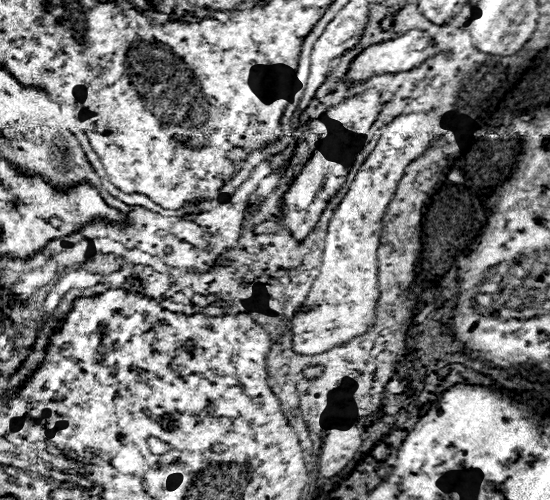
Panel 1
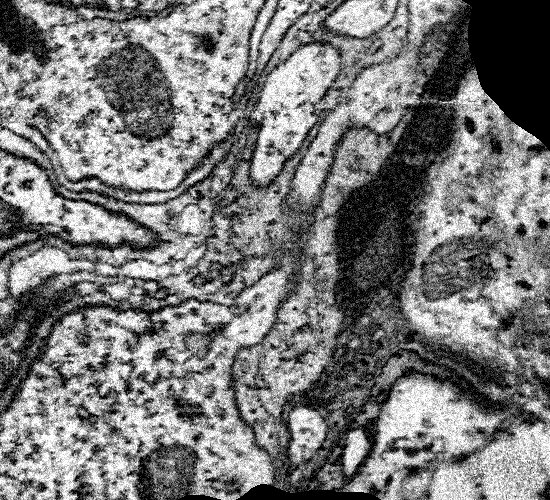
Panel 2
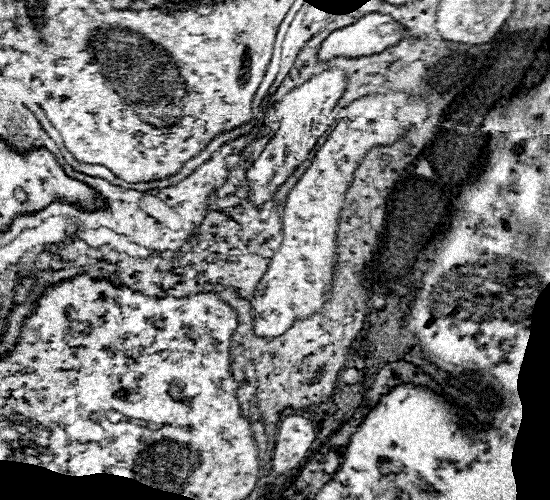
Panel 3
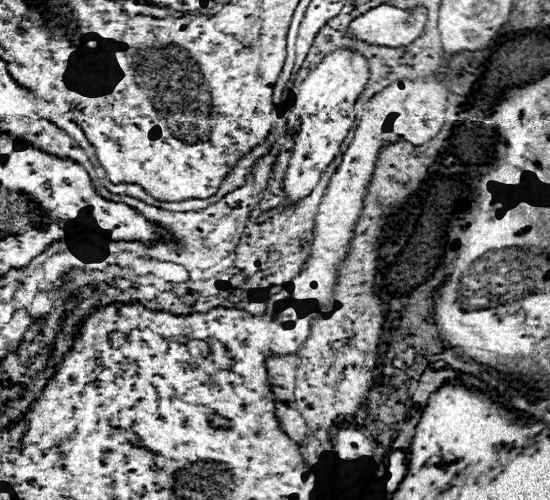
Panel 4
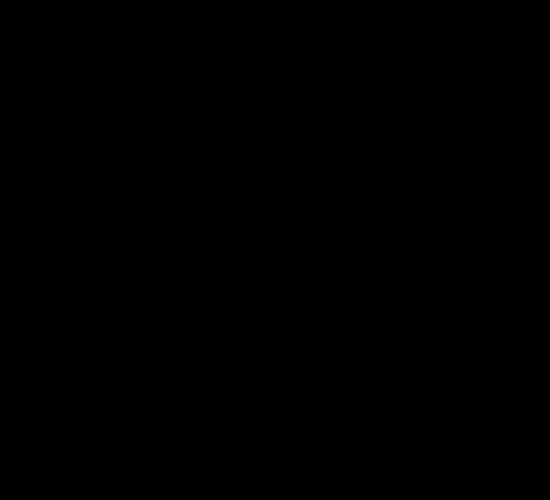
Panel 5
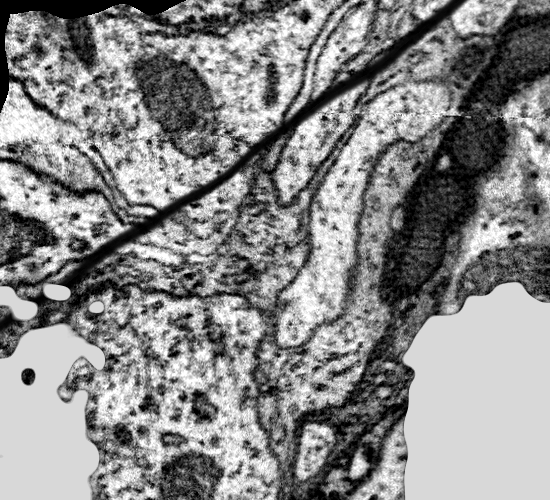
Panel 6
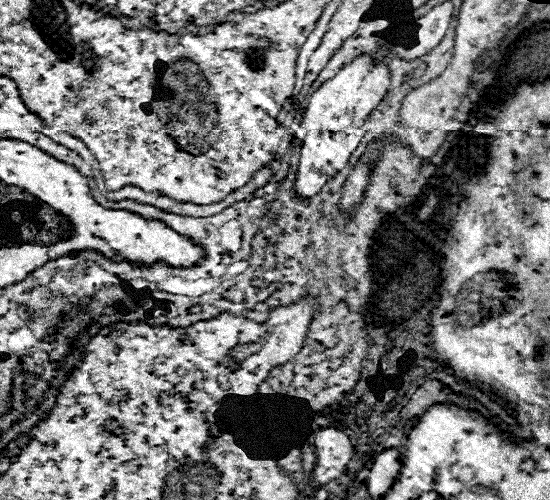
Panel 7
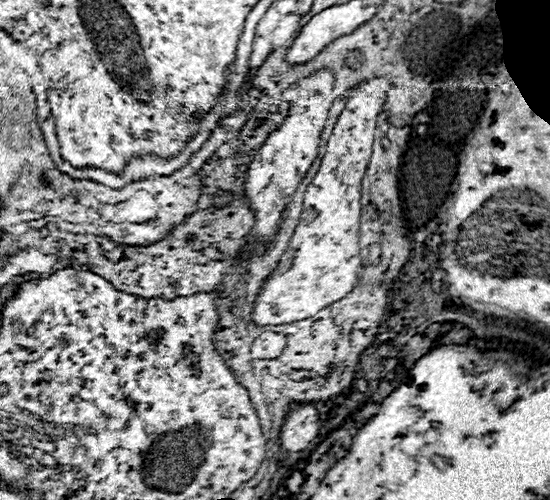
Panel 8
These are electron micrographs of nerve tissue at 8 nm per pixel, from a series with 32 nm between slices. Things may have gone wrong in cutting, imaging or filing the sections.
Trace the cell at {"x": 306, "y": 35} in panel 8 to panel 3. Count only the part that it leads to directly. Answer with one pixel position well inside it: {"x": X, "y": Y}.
{"x": 370, "y": 36}

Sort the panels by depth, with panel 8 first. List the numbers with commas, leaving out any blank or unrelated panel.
8, 1, 3, 6, 4, 2, 7

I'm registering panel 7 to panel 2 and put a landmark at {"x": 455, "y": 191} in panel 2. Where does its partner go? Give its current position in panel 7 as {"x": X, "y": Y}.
{"x": 495, "y": 220}

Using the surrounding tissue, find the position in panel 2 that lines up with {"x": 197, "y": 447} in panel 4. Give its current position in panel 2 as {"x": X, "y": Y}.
{"x": 166, "y": 431}

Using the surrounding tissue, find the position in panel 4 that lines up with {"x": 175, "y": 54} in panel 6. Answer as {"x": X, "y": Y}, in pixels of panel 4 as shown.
{"x": 167, "y": 35}

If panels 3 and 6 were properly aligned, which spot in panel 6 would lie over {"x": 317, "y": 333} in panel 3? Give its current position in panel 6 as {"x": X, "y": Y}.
{"x": 342, "y": 342}

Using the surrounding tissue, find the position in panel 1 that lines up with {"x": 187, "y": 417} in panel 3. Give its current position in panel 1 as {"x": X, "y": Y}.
{"x": 231, "y": 438}

